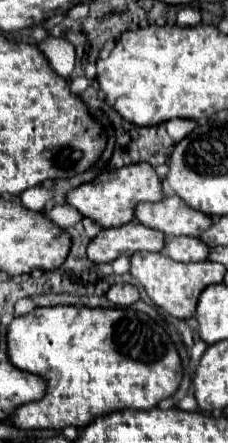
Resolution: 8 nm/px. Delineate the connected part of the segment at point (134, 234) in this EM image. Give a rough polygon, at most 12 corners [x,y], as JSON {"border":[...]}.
{"border":[[142,224],[102,230],[86,256],[94,264],[160,252],[164,234]]}

